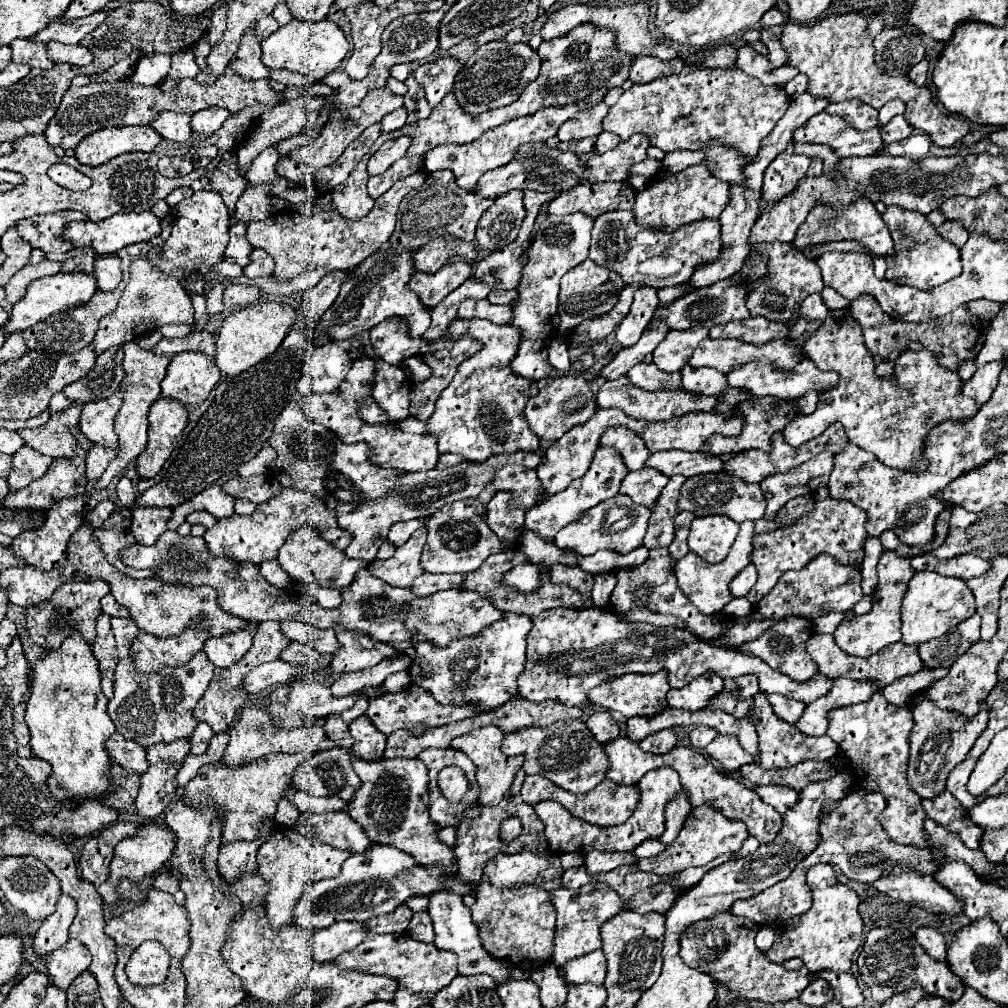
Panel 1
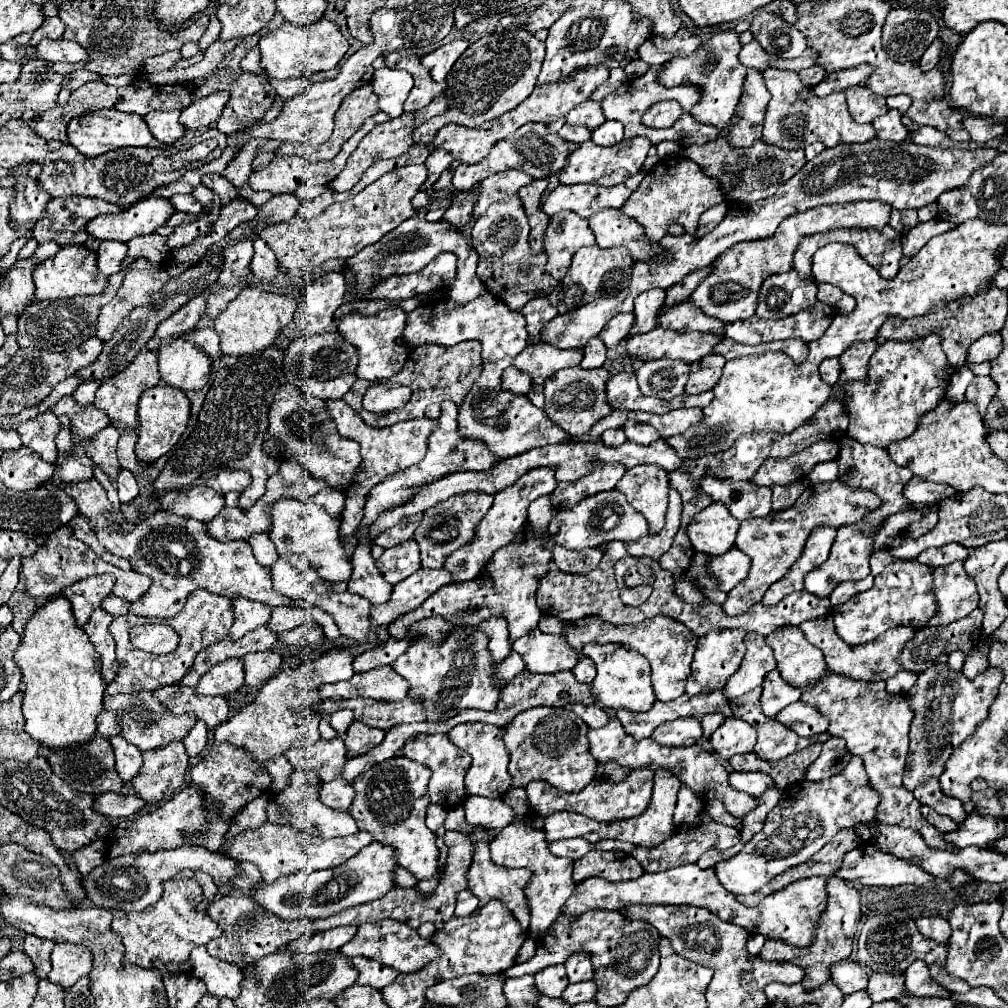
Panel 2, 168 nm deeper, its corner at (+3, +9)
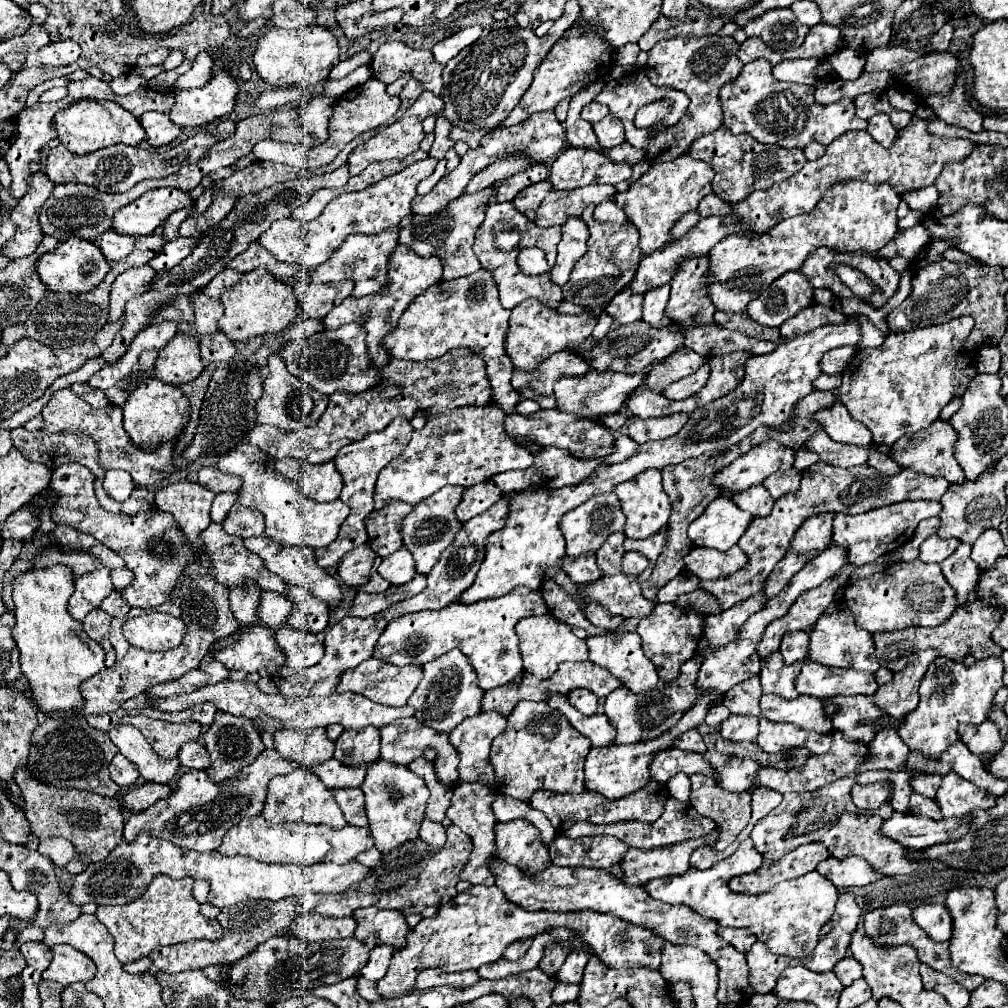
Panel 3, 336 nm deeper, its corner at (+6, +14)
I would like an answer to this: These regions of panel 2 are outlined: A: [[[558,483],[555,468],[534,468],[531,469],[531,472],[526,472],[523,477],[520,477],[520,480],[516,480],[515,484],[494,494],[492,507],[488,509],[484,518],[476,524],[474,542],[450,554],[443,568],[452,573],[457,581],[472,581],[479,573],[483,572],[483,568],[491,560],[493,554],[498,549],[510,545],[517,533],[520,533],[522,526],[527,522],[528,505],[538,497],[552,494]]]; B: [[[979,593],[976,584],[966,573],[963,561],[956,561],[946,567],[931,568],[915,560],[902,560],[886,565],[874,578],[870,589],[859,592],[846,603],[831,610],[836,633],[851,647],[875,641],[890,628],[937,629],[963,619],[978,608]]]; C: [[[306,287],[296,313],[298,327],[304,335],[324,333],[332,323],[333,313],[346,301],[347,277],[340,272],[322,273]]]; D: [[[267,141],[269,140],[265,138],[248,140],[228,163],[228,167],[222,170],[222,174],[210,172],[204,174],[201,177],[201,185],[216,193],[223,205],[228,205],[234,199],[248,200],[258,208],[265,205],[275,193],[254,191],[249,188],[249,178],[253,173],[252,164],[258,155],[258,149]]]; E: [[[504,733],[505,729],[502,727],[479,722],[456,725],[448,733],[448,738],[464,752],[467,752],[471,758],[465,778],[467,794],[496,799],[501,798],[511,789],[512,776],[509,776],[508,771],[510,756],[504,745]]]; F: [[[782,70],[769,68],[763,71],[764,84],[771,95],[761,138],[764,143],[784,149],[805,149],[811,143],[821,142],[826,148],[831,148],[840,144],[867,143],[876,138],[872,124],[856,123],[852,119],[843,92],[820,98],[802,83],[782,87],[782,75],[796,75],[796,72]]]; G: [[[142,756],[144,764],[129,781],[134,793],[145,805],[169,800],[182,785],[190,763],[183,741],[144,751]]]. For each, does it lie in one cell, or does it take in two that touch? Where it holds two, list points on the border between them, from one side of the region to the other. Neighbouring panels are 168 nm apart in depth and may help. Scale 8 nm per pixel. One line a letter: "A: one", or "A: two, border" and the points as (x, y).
A: one
B: two, border (932, 568), (930, 573), (936, 607), (935, 613), (926, 622), (925, 627)
C: one
D: two, border (220, 174), (230, 182), (236, 190), (238, 198)
E: one
F: one
G: one

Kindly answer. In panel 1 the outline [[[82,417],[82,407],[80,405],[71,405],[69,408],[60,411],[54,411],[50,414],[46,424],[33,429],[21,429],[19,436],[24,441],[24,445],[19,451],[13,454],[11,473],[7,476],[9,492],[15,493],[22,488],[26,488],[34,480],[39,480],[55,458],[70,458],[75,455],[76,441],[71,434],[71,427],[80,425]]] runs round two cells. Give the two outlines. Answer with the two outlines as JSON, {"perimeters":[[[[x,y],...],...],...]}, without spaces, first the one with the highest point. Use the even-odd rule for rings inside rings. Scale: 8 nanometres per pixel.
{"perimeters":[[[[71,405],[69,408],[54,411],[46,424],[33,429],[21,429],[19,436],[24,444],[31,446],[39,454],[48,458],[70,458],[75,455],[76,441],[71,434],[71,427],[80,425],[82,407]]],[[[24,444],[12,457],[13,468],[6,479],[10,493],[26,488],[34,480],[42,478],[53,462],[53,459],[39,454],[27,444]]]]}

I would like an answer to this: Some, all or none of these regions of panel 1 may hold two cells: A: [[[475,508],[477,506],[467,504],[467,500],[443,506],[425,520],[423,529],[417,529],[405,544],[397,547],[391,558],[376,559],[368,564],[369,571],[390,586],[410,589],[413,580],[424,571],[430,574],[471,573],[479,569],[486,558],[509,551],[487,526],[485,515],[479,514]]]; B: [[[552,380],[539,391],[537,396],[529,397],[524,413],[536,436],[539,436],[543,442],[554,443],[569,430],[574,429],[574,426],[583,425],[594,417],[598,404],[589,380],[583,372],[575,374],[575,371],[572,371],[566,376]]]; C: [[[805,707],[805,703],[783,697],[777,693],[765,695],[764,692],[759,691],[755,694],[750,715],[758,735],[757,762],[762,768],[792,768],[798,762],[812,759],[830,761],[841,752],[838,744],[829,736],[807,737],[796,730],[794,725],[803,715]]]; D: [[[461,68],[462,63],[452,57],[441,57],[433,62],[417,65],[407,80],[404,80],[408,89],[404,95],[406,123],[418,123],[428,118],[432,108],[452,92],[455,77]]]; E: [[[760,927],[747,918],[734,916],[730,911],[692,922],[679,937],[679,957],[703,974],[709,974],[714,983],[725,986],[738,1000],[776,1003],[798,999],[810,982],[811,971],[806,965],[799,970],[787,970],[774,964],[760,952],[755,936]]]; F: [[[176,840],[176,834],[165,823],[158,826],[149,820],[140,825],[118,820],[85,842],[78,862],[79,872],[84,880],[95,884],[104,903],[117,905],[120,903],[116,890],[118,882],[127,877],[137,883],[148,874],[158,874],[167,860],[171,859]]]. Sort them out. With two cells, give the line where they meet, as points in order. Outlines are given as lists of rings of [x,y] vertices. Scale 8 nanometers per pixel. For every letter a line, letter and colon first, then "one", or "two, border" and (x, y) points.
A: two, border (425, 526), (425, 540), (419, 558), (423, 571)
B: one
C: two, border (767, 695), (767, 703), (771, 707), (772, 712), (784, 721), (794, 724)
D: two, border (413, 73), (414, 79), (422, 88), (426, 100), (432, 107)
E: one
F: two, border (140, 825), (136, 832), (125, 836), (114, 846), (108, 865), (108, 877), (96, 888)

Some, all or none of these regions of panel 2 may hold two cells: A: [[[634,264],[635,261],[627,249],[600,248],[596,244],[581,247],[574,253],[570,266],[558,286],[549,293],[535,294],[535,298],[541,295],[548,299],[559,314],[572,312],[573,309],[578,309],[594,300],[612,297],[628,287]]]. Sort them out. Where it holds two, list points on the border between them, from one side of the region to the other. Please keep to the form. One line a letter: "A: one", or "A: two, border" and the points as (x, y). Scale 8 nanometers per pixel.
A: one

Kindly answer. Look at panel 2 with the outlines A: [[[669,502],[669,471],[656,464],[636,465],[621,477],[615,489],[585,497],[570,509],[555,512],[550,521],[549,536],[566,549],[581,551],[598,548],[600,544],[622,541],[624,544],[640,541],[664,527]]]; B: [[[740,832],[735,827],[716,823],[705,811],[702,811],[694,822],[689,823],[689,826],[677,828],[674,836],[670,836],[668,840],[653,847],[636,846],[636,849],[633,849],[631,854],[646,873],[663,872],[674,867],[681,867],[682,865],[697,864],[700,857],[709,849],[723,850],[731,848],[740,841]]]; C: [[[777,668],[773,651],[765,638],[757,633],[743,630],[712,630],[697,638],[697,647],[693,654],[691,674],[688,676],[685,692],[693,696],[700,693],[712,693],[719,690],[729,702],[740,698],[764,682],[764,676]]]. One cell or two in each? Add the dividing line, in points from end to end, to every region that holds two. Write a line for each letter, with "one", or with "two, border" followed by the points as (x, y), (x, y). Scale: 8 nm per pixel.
A: two, border (615, 489), (644, 517), (649, 533)
B: one
C: two, border (746, 633), (742, 640), (745, 650), (739, 667), (719, 690)

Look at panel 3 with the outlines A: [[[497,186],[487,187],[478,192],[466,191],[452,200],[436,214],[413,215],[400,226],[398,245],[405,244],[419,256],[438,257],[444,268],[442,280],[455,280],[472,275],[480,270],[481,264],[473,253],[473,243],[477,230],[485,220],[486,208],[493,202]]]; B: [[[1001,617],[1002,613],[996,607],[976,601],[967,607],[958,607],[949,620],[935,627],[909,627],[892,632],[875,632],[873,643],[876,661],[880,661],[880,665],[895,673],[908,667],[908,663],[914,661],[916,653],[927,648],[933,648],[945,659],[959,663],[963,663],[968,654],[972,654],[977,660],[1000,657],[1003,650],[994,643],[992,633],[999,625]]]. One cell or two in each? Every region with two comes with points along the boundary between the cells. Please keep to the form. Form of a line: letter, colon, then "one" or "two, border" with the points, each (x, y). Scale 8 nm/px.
A: one
B: one

